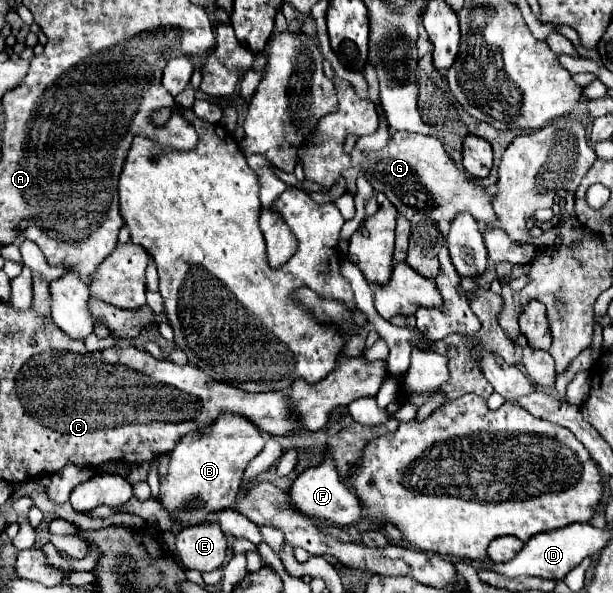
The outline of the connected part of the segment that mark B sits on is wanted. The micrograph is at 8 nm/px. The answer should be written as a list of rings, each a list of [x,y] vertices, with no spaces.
[[[225,412],[213,426],[197,432],[189,432],[177,448],[171,452],[169,476],[161,486],[159,500],[171,516],[195,524],[203,522],[209,512],[217,512],[233,506],[233,498],[239,494],[239,484],[247,464],[263,450],[265,434],[245,416]]]

